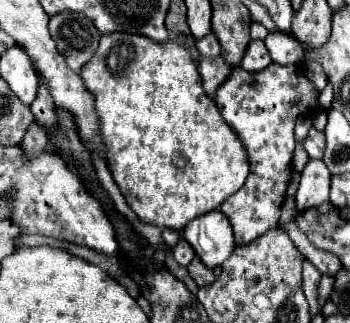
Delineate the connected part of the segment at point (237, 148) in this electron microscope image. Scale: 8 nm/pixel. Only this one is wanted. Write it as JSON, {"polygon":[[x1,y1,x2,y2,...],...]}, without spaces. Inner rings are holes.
{"polygon":[[110,33,110,35,102,35,100,37,100,45,98,51,92,55,90,63,86,63,86,67,82,67,80,71,80,79,84,83,84,87,88,87,88,91,94,95,94,107,96,107,96,117,98,117,98,133,102,137,102,143,106,147,106,165,112,173,114,183,120,187,126,203,130,205,130,209,138,215,138,219,142,223,150,223,150,225,158,225,160,229,170,227,174,231,182,231,186,227,188,221,210,213,214,209,220,207,220,203,230,197,232,193,236,193,246,177,248,177,248,159,246,159,246,149,242,147,242,143,238,141,238,137,234,135,234,131,224,123,216,103,204,93,202,89,202,79,200,73,196,71,196,63,190,57,190,51,184,49,182,45,174,43,174,41,166,41,166,43,154,43,142,35,130,35,130,33]]}

